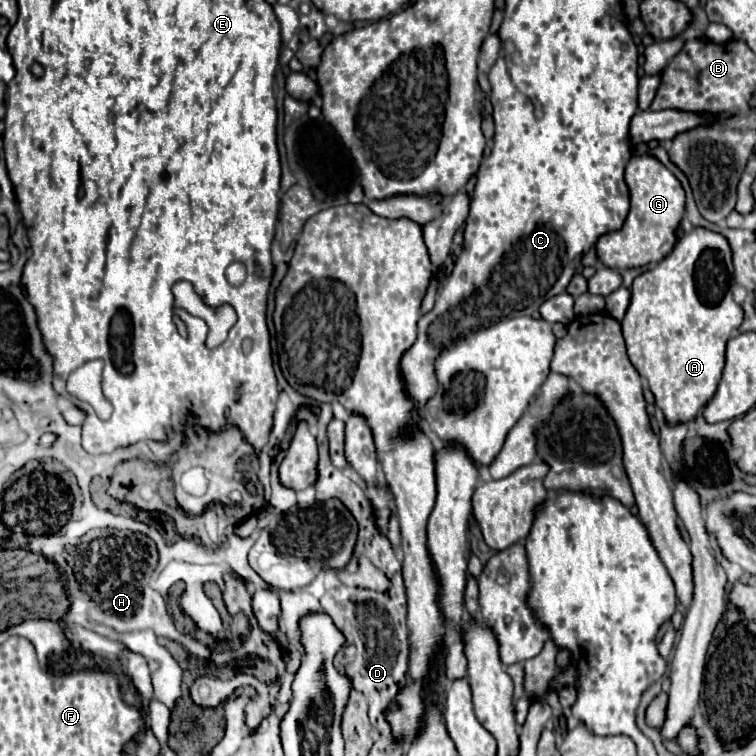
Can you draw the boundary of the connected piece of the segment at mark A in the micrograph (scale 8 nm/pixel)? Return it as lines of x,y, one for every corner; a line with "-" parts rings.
693,226
691,232
677,230
677,242
675,242
673,250
665,256
665,260
661,260
655,268
643,272
641,276
637,276
637,278
633,280
633,286
631,286
631,304
629,304
627,314
625,314
623,322
621,322
623,336
625,336
625,344
627,344
627,354
629,354
631,364
637,368
637,372
649,382
649,388
651,388
651,392
655,394
655,404
657,404
657,408
663,410
665,420
667,420
669,424
691,422
691,420
695,418
695,414
713,398
713,394
715,394
715,390
717,390
717,384
719,384
719,380
721,380
721,372
723,372
723,366
725,366
725,344
727,344
731,332
733,332
735,328
739,328
741,322
743,322
743,308
733,302
731,286
733,286
733,262
731,262
729,242
727,242
727,238
725,238
723,234
713,232
713,230
707,230
707,228
701,228
701,226

